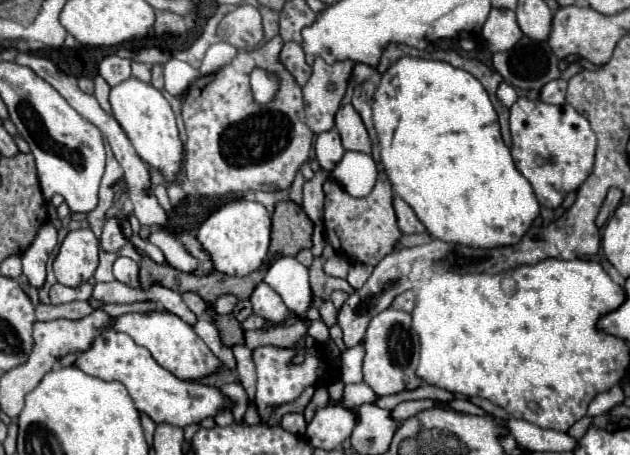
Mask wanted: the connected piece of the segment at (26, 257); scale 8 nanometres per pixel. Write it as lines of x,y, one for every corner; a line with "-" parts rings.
46,223
38,231
34,243
22,253
22,273
28,277
30,285
36,287
38,291
46,283
46,261
52,249
56,247
56,237
58,237
56,227
52,223

